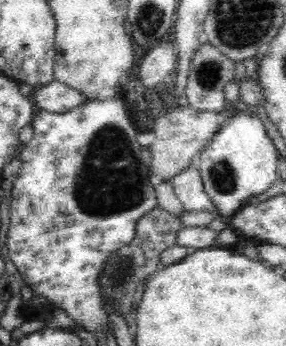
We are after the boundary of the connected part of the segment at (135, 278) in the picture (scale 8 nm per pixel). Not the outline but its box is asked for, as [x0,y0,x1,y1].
[101,206,187,315]

